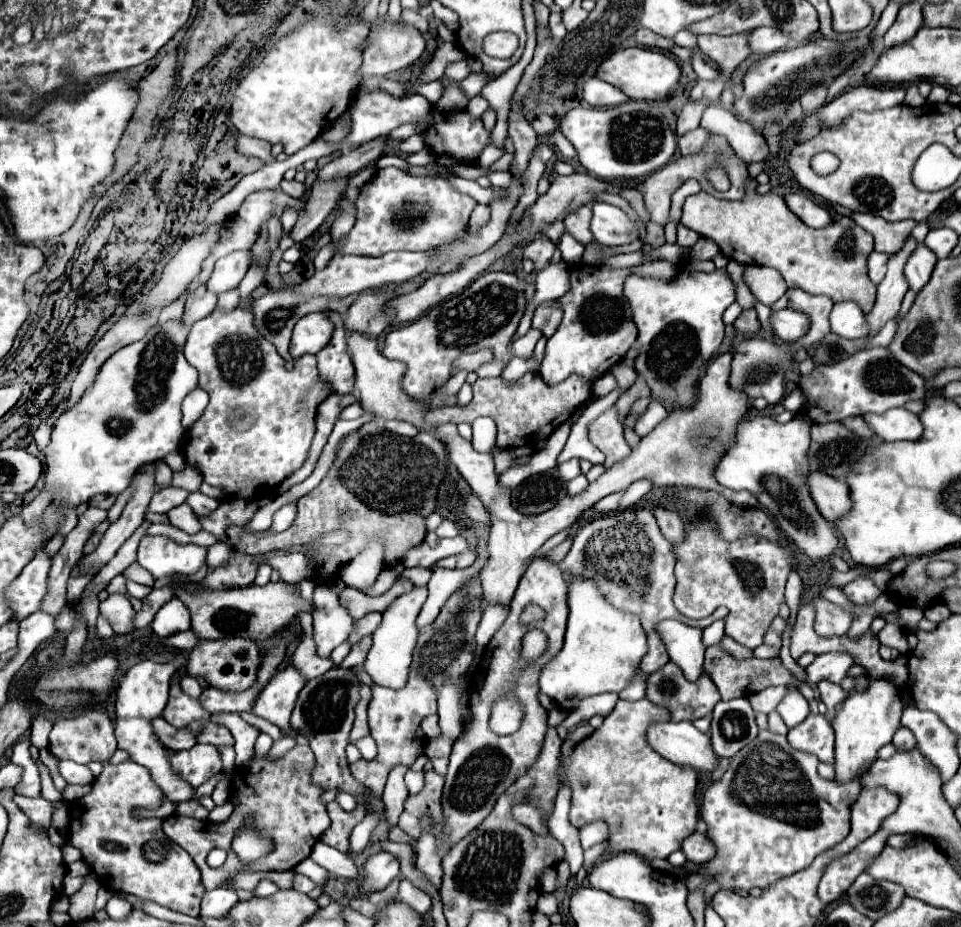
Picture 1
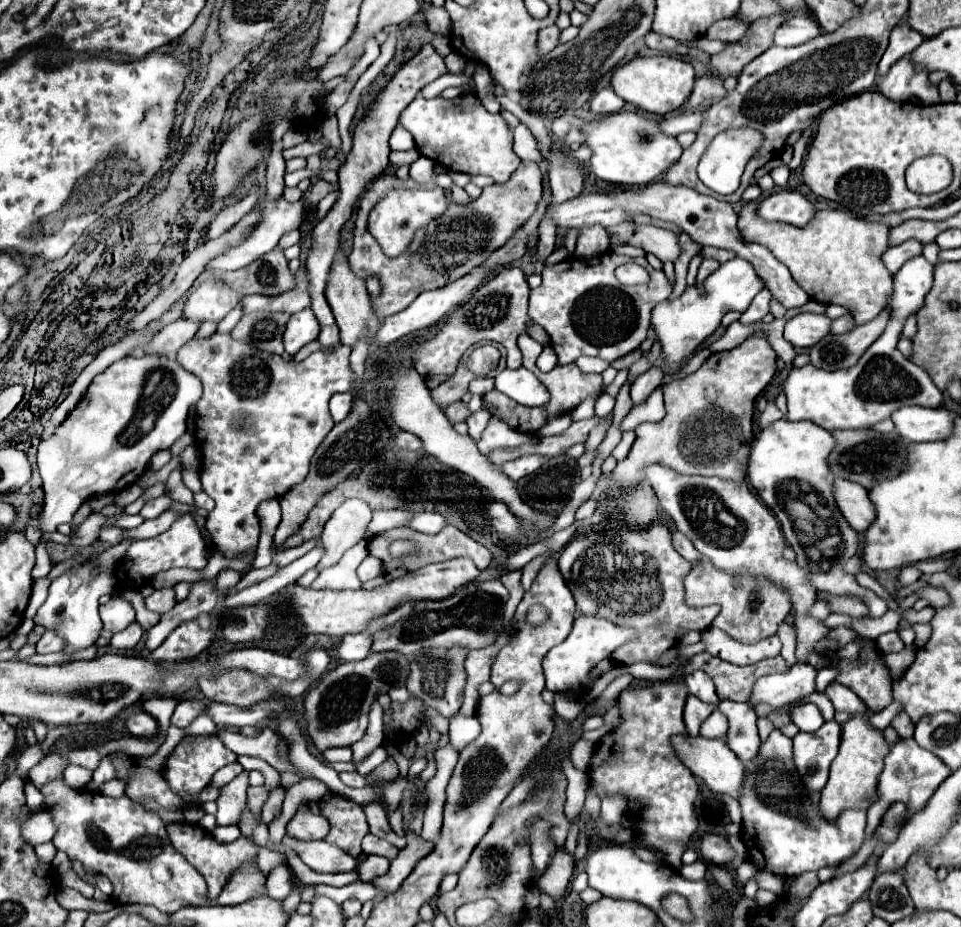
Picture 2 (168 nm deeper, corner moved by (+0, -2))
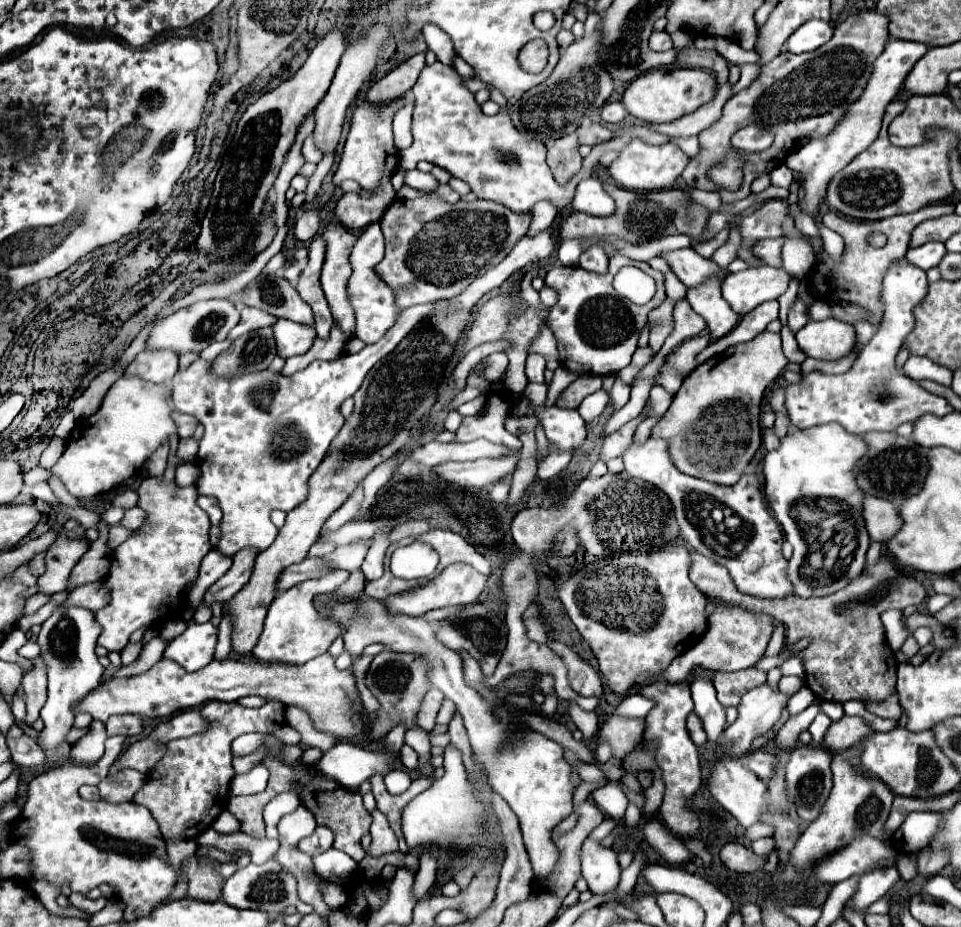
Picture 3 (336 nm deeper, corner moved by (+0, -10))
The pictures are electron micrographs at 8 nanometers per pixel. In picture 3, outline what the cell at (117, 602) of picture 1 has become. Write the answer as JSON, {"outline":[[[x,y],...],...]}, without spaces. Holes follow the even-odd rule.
{"outline":[[[137,642],[137,644],[127,644],[123,650],[121,650],[121,660],[123,660],[123,666],[127,666],[127,664],[131,664],[137,656],[139,656],[139,652],[141,652],[141,642]]]}

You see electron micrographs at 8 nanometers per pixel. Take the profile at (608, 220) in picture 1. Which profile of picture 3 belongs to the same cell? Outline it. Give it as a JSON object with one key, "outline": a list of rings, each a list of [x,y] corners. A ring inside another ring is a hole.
{"outline":[[[679,248],[679,250],[669,250],[665,254],[661,254],[661,258],[667,260],[669,268],[675,272],[675,276],[687,286],[687,288],[693,288],[697,284],[701,284],[707,276],[719,272],[723,274],[723,270],[707,260],[707,258],[701,258],[693,248]]]}

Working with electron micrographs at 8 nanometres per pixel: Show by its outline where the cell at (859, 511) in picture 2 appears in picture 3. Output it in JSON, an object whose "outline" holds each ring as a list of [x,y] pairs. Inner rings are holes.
{"outline":[[[873,496],[863,498],[863,520],[871,540],[875,542],[885,542],[885,538],[893,536],[901,526],[901,518],[897,518],[897,508],[891,502]]]}

